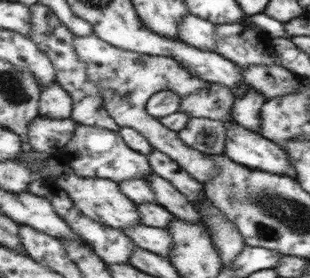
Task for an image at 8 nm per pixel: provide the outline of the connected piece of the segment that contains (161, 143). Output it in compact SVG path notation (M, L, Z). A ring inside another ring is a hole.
M94 32L87 36L73 37L73 47L77 59L86 65L87 80L94 82L103 99L104 107L120 127L133 128L140 132L155 150L163 152L171 160L179 163L195 180L205 184L216 175L216 166L212 155L199 152L187 146L178 133L165 128L159 119L149 116L146 102L150 96L162 90L172 90L180 96L179 111L189 117L210 118L226 122L234 103L234 94L226 86L210 83L191 74L187 68L179 65L173 58L149 56L137 52L127 52L121 48L103 42Z

